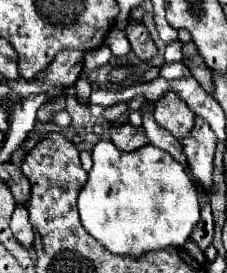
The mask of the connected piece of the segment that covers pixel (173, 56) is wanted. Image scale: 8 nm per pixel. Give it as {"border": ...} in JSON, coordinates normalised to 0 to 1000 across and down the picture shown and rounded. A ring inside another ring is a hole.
{"border":[[[780,147],[780,154],[762,154],[744,161],[722,194],[722,216],[731,227],[784,227],[806,216],[806,198],[797,183],[802,154]]]}

